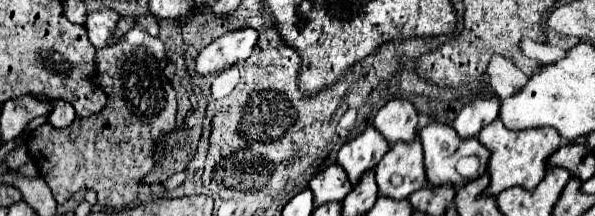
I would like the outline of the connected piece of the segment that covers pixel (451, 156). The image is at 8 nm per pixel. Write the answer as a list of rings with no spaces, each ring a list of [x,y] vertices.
[[[428,123],[424,129],[418,131],[418,137],[422,141],[424,147],[424,163],[426,163],[426,181],[430,187],[442,187],[442,185],[452,185],[458,187],[462,185],[464,179],[462,175],[458,175],[456,171],[456,161],[460,157],[478,157],[480,159],[480,175],[484,175],[486,171],[486,157],[490,157],[490,153],[486,153],[486,149],[482,149],[482,143],[478,139],[470,139],[470,141],[462,141],[460,137],[456,137],[454,129],[448,125],[440,125],[440,123]]]

